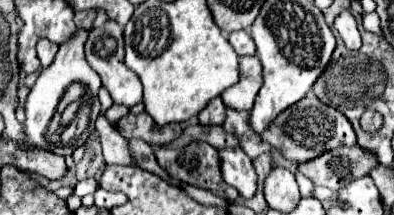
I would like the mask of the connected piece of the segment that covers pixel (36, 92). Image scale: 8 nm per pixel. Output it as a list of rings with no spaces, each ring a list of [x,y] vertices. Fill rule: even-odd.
[[[78,28],[76,34],[66,40],[64,44],[60,44],[60,50],[54,58],[54,62],[44,68],[36,80],[36,84],[32,86],[30,94],[28,94],[28,102],[26,102],[26,140],[24,144],[26,146],[38,146],[38,148],[46,148],[50,152],[56,152],[56,154],[62,154],[62,156],[70,156],[74,152],[74,146],[50,146],[48,140],[46,140],[46,130],[50,126],[50,120],[56,112],[56,106],[66,90],[66,86],[70,86],[72,82],[82,82],[86,88],[88,88],[88,94],[92,96],[92,112],[90,112],[90,126],[86,128],[86,132],[80,136],[80,142],[86,142],[86,138],[94,132],[94,120],[96,116],[100,114],[100,102],[98,102],[98,90],[100,90],[100,76],[90,68],[90,64],[86,62],[86,56],[84,56],[84,46],[86,46],[86,38],[88,38],[90,30],[86,28]]]

